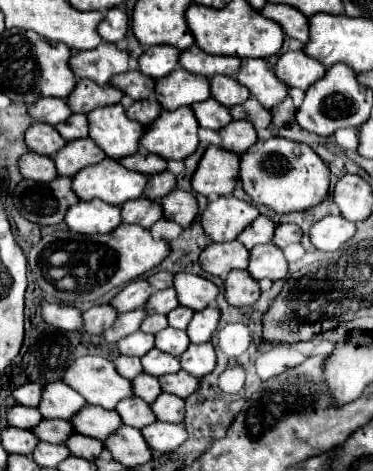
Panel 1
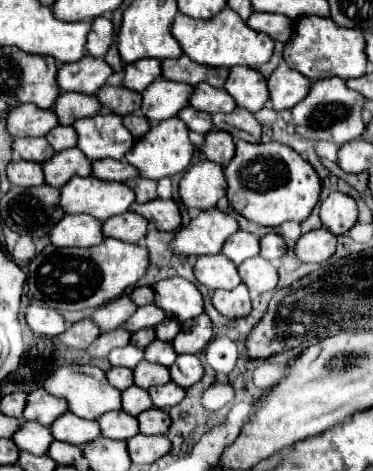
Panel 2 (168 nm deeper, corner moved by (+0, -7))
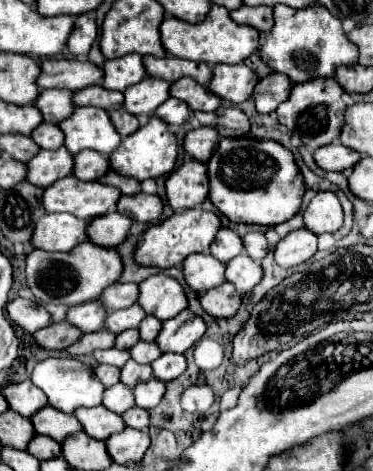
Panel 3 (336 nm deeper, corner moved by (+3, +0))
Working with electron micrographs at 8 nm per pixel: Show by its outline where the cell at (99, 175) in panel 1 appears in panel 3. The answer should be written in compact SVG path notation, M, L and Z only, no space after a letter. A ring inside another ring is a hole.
M67 176L51 184L43 192L43 208L51 212L69 212L81 220L93 220L95 216L109 214L121 192L101 182L81 182L75 176Z

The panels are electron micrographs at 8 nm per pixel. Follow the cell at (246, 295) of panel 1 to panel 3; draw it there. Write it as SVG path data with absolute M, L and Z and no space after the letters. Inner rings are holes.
M225 282L201 294L199 302L201 308L213 318L231 318L241 306L241 296L235 292L235 288L231 288L231 284Z

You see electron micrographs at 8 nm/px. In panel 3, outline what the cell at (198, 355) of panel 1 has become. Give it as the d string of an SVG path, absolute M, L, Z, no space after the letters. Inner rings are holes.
M161 354L153 364L153 376L161 382L169 382L177 376L181 376L187 368L187 362L185 362L185 356L183 354Z

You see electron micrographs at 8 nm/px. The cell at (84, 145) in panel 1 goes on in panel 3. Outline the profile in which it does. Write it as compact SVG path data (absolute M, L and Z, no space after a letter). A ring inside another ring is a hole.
M67 148L57 150L39 150L35 158L27 164L27 182L39 188L47 188L59 178L65 178L73 172L73 156Z

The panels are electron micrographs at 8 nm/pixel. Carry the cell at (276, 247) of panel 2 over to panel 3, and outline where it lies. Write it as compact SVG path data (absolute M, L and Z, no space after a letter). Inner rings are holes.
M249 232L243 236L243 248L247 250L247 256L255 262L261 262L265 254L269 252L267 238L261 232Z

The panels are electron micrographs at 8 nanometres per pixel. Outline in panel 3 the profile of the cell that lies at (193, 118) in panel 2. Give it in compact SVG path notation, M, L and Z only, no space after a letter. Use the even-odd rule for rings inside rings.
M167 98L153 114L155 114L157 118L161 118L163 122L167 122L167 124L183 124L183 122L187 120L189 112L191 112L191 110L189 110L187 104L183 104L181 100Z

